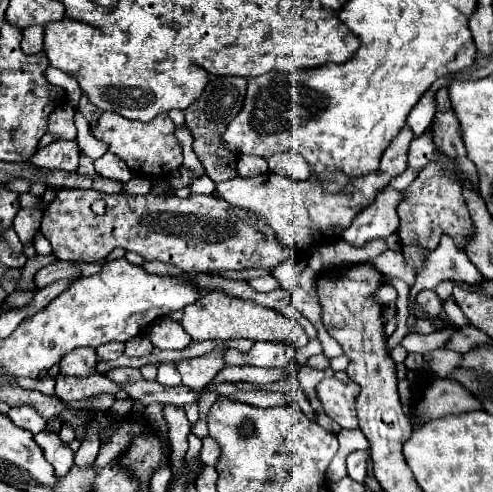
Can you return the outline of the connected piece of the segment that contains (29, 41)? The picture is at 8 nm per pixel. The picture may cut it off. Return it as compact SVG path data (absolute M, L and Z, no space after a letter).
M41 25L23 29L21 49L23 49L25 53L39 53L39 51L43 49L43 27L41 27Z

